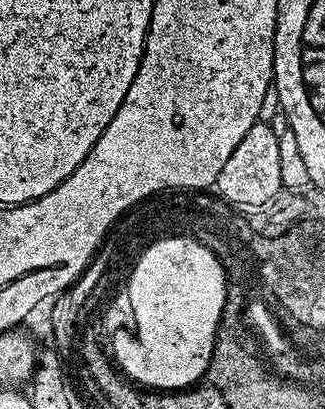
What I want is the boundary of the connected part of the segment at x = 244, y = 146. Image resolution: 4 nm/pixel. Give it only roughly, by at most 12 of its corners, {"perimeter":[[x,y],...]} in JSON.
{"perimeter":[[258,121],[219,173],[215,191],[238,209],[282,194],[283,143]]}

